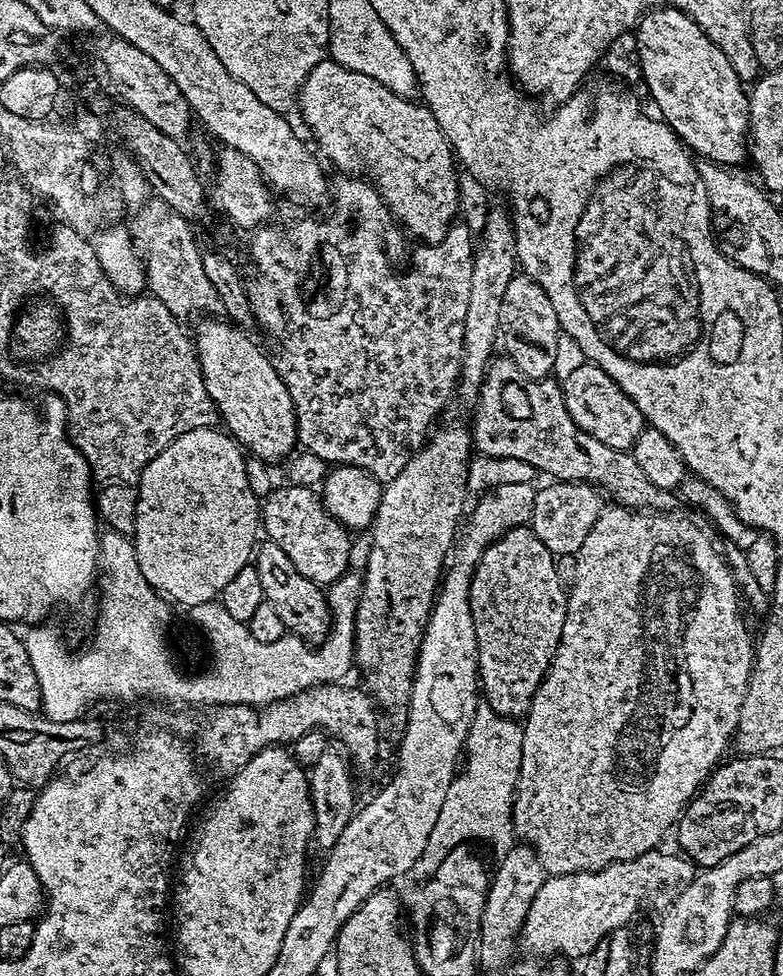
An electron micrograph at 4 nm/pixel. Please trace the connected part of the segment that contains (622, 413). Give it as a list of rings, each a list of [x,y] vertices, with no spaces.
[[[585,362],[578,370],[572,371],[569,377],[562,380],[566,408],[574,418],[574,422],[582,430],[586,430],[594,438],[598,438],[606,446],[614,446],[625,450],[631,449],[632,443],[646,426],[639,406],[627,395],[608,372],[597,364]]]

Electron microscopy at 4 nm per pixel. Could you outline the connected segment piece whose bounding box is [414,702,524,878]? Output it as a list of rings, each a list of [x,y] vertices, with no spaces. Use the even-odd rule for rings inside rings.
[[[487,702],[477,707],[470,722],[462,767],[457,771],[450,790],[446,790],[446,802],[442,802],[438,822],[434,822],[434,830],[430,830],[430,842],[426,842],[422,858],[418,858],[415,875],[420,875],[420,878],[433,876],[438,866],[442,866],[446,854],[472,842],[468,840],[485,840],[496,851],[497,857],[505,856],[512,849],[512,800],[516,796],[522,766],[523,733],[519,719],[503,716]]]

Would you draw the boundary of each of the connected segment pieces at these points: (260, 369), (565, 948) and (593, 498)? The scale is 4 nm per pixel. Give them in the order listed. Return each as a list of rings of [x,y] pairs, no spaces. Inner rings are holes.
[[[204,320],[197,326],[196,336],[194,332],[196,354],[200,358],[206,390],[216,403],[222,424],[224,420],[223,427],[237,444],[259,460],[283,461],[292,456],[298,444],[294,402],[276,371],[273,357],[268,357],[244,333],[247,331],[243,327],[224,320]]]
[[[653,850],[604,868],[548,876],[538,894],[534,894],[534,902],[530,902],[530,910],[520,928],[519,947],[536,956],[565,952],[568,956],[583,958],[590,955],[609,932],[625,927],[640,904],[668,909],[680,892],[690,886],[698,868],[679,851],[664,851]]]
[[[579,480],[548,483],[552,484],[546,485],[544,489],[541,487],[534,498],[530,527],[536,537],[552,551],[553,557],[571,557],[579,552],[582,542],[586,542],[586,534],[590,534],[594,522],[598,522],[602,511],[602,492],[599,487]]]

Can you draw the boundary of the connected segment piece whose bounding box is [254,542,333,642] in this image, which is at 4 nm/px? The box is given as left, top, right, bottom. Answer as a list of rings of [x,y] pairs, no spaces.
[[[264,542],[255,549],[254,563],[258,570],[258,578],[262,582],[264,599],[282,618],[285,629],[291,635],[299,636],[307,642],[320,642],[327,635],[332,625],[332,612],[328,608],[325,589],[310,579],[303,577],[294,568],[294,563],[286,556],[280,546]]]

